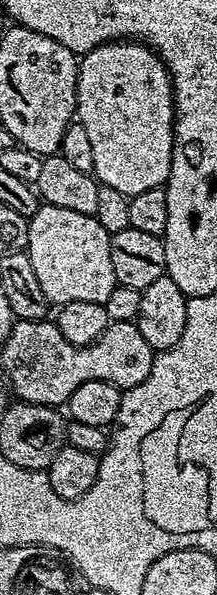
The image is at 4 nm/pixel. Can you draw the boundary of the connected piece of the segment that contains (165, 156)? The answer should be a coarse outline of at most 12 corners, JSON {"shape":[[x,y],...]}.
{"shape":[[138,40],[79,58],[94,177],[166,187],[175,95]]}

